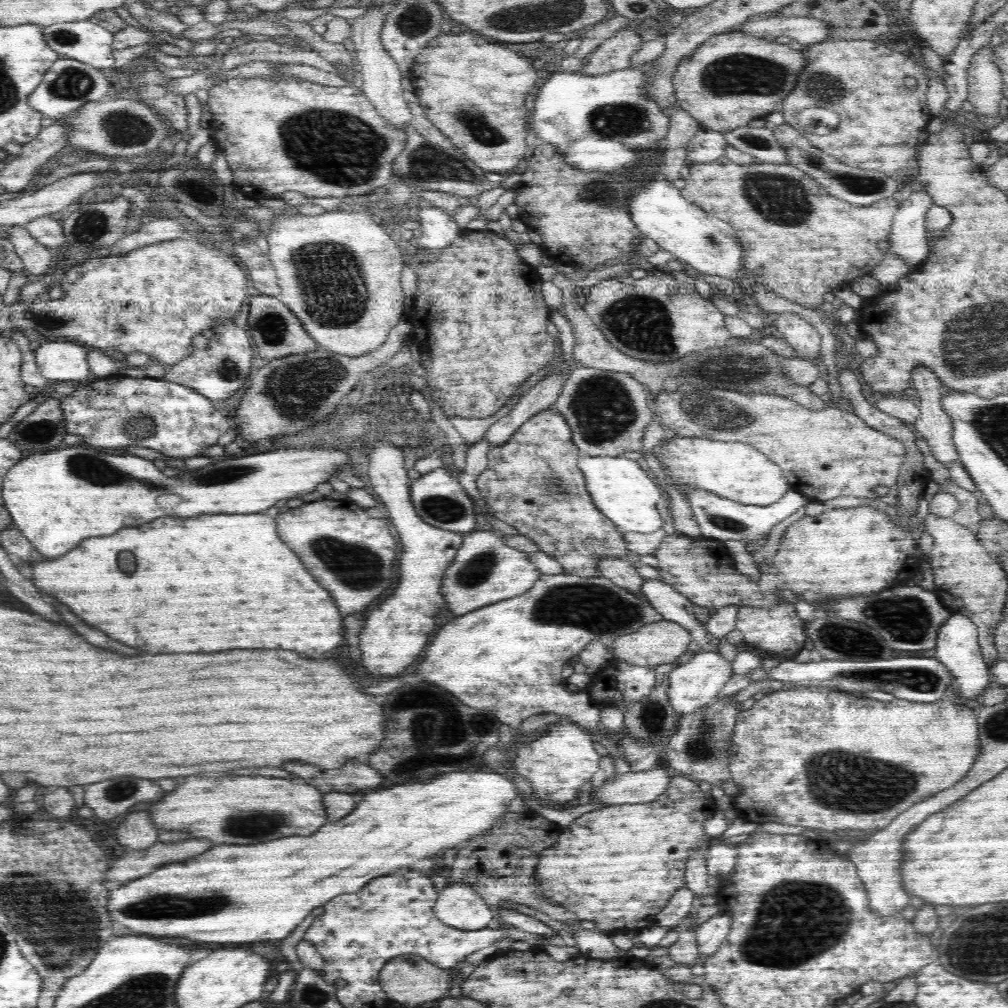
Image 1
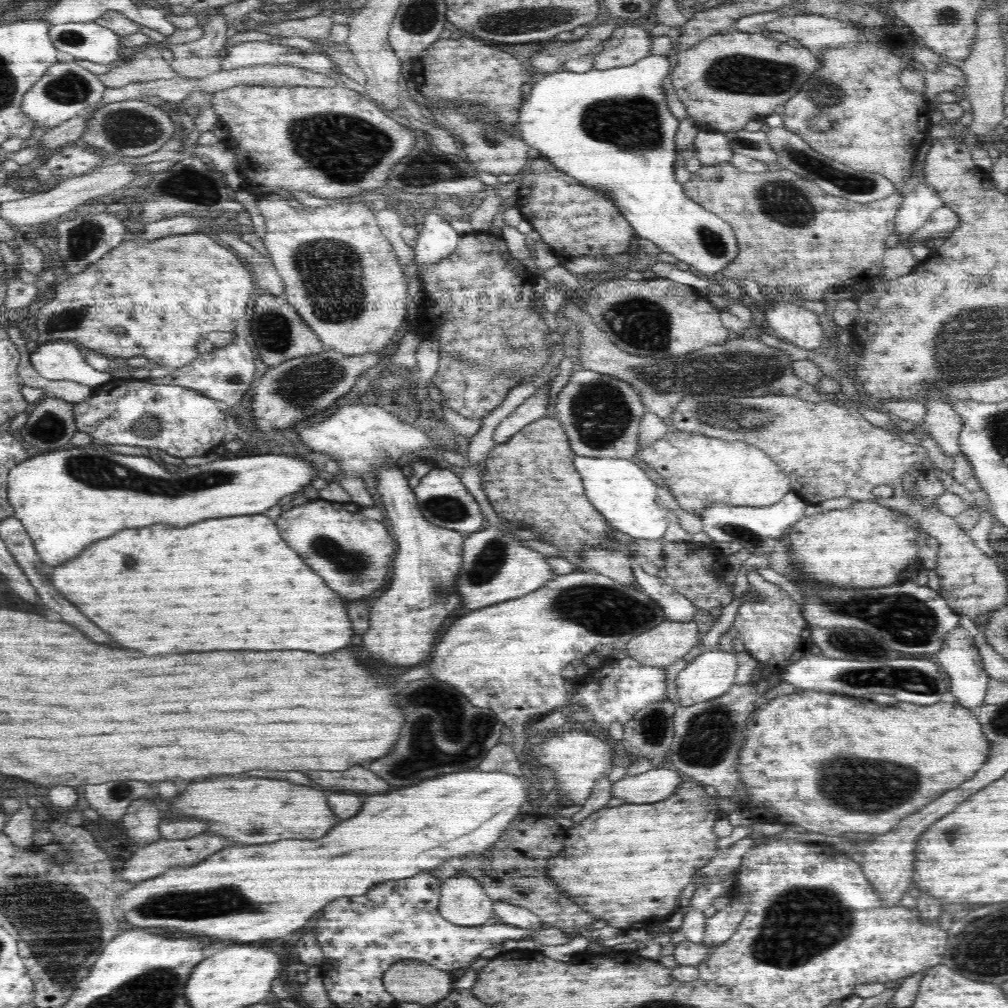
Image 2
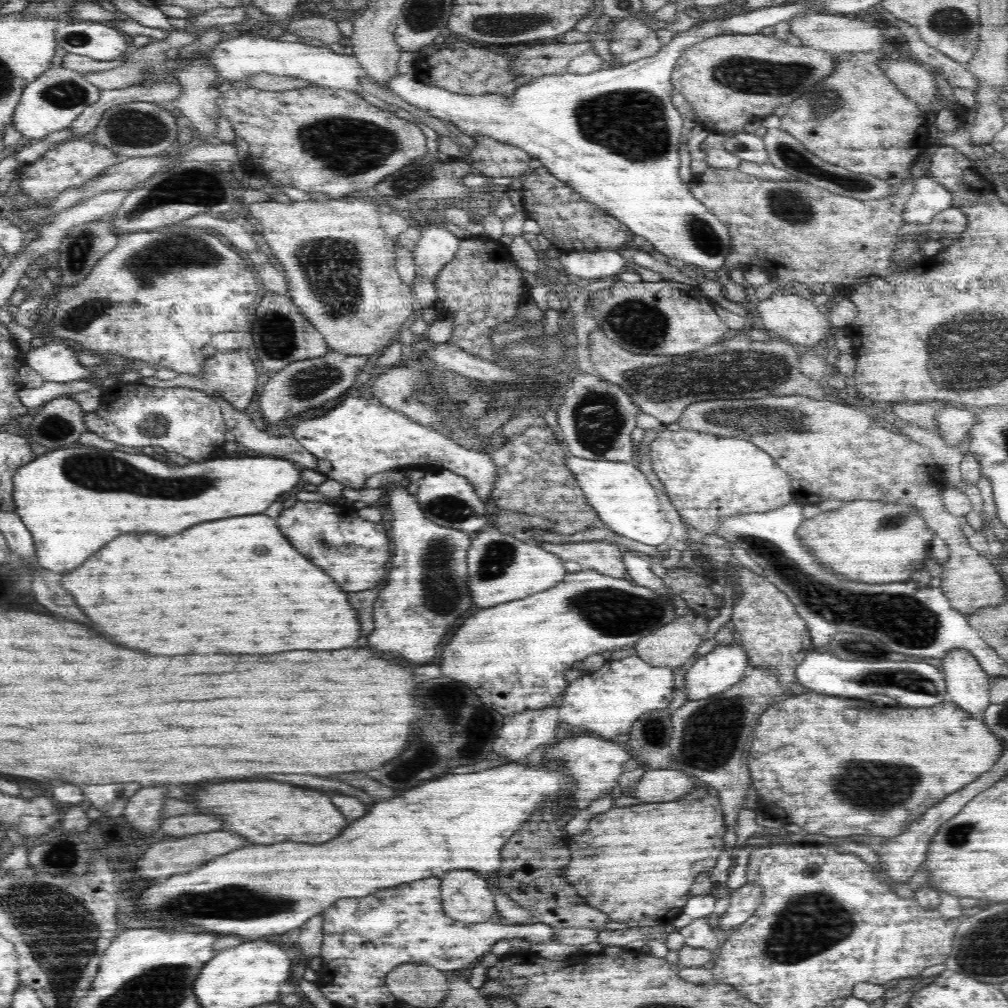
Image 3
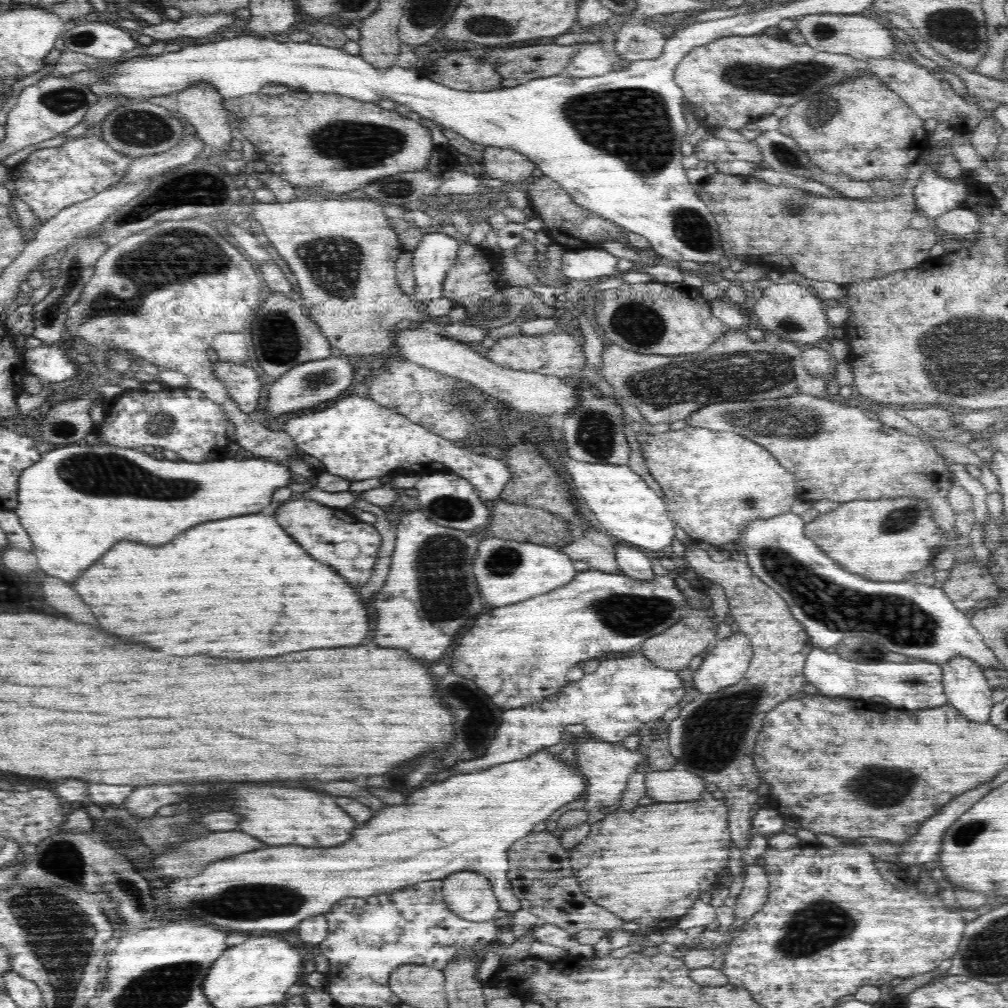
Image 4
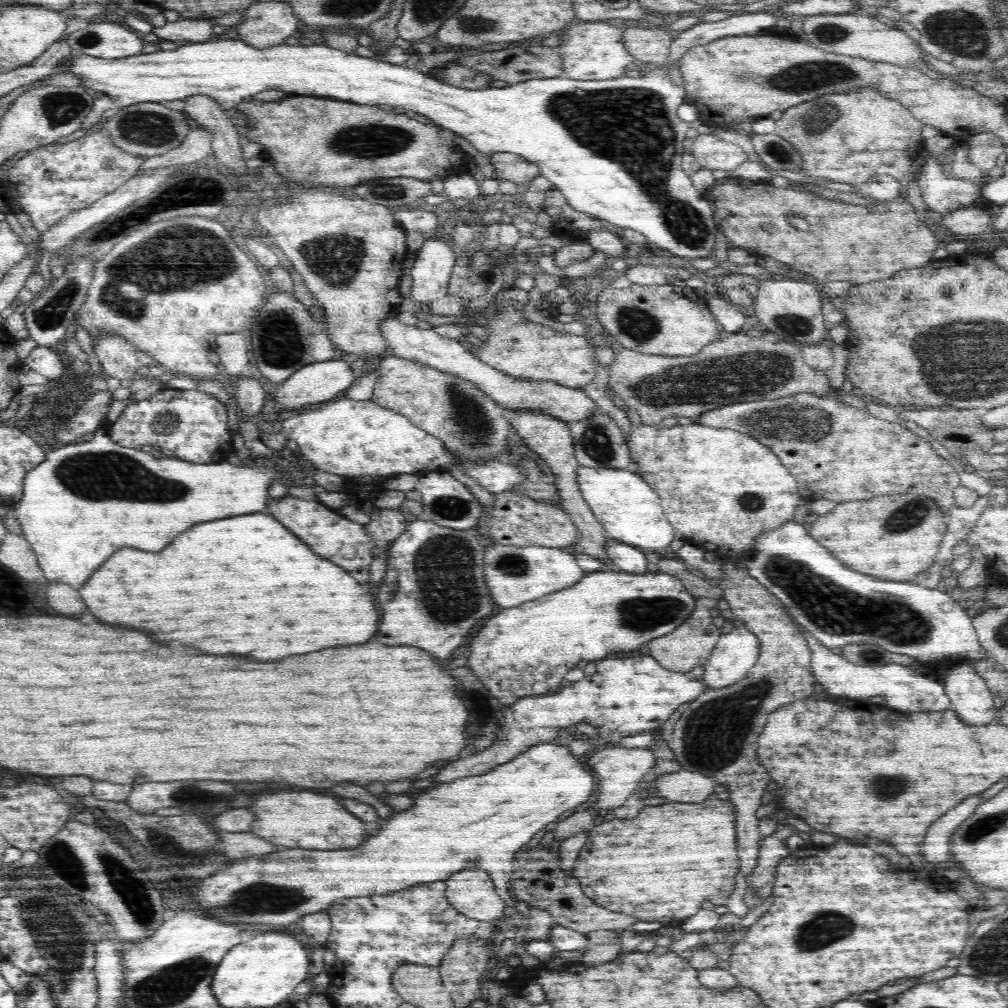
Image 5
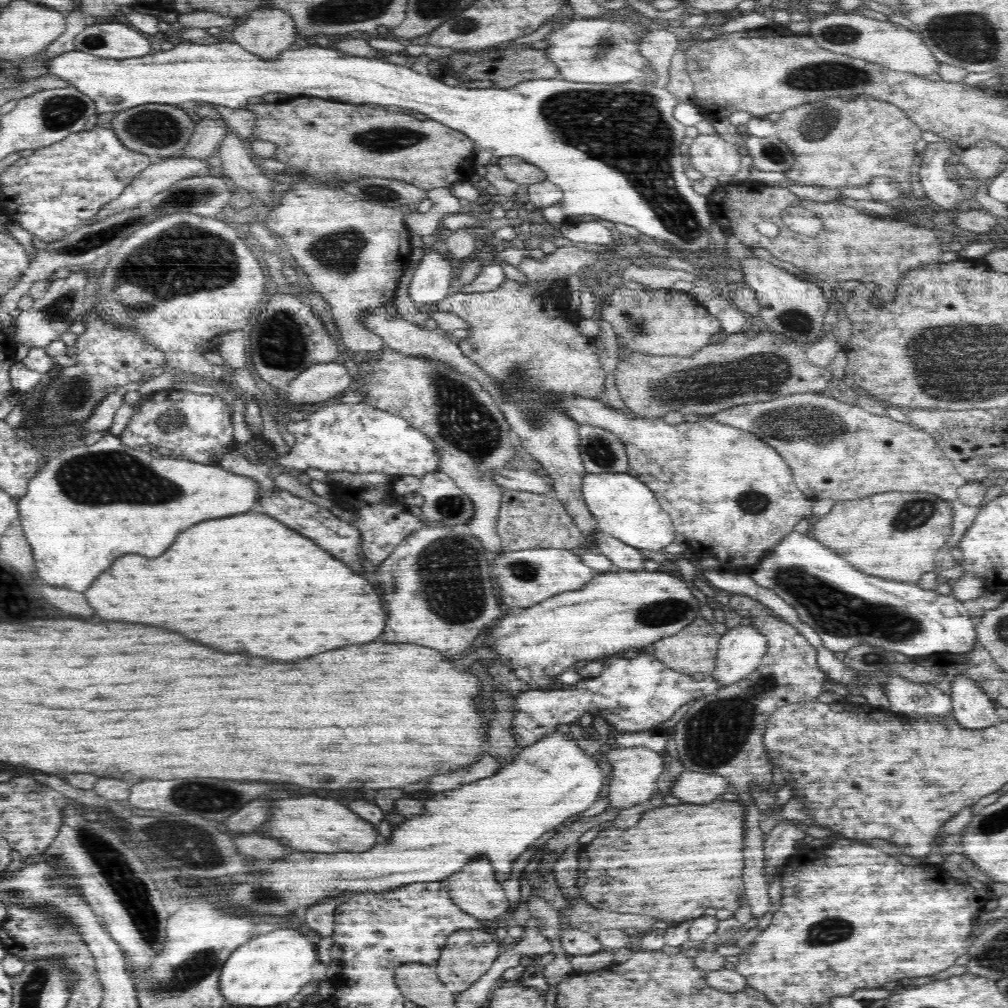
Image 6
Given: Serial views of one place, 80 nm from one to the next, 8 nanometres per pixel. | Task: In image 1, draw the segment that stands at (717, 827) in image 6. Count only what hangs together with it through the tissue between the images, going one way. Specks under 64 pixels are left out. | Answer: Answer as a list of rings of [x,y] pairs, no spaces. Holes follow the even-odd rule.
[[[672,773],[666,792],[652,802],[607,805],[584,813],[560,832],[556,845],[540,852],[540,860],[534,870],[536,883],[540,883],[540,895],[576,913],[576,918],[580,920],[595,922],[598,926],[596,930],[619,932],[622,928],[637,930],[644,929],[650,923],[657,924],[654,916],[666,908],[676,890],[687,886],[684,874],[690,854],[697,850],[706,858],[712,838],[706,834],[702,824],[710,814],[714,814],[716,808],[713,797],[705,794],[696,780]]]

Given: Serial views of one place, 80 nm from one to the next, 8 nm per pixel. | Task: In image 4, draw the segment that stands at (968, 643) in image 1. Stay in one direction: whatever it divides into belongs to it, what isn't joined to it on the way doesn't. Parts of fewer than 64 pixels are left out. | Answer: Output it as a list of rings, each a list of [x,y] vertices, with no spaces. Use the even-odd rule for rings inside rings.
[[[954,656],[941,665],[941,669],[948,704],[967,720],[988,723],[994,702],[982,666],[971,658]]]

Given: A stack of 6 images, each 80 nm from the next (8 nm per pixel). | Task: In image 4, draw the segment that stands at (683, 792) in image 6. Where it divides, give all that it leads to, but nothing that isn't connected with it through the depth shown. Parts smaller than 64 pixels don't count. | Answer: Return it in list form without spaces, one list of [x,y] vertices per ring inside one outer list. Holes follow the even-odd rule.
[[[679,767],[668,771],[645,772],[646,795],[658,803],[698,800],[706,792],[706,780]]]

